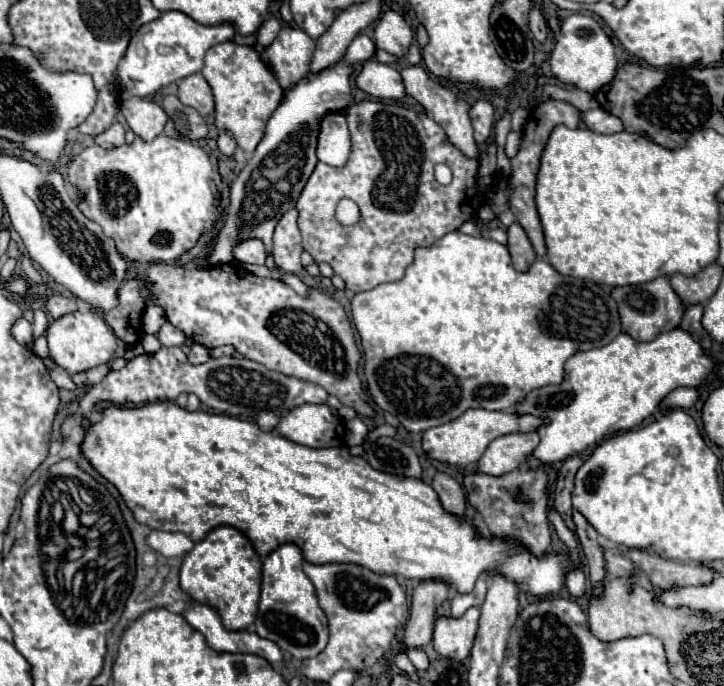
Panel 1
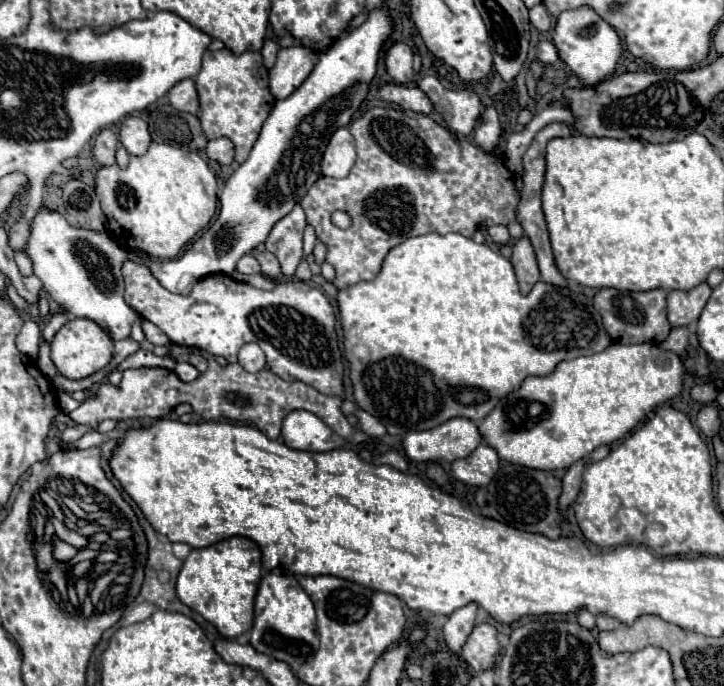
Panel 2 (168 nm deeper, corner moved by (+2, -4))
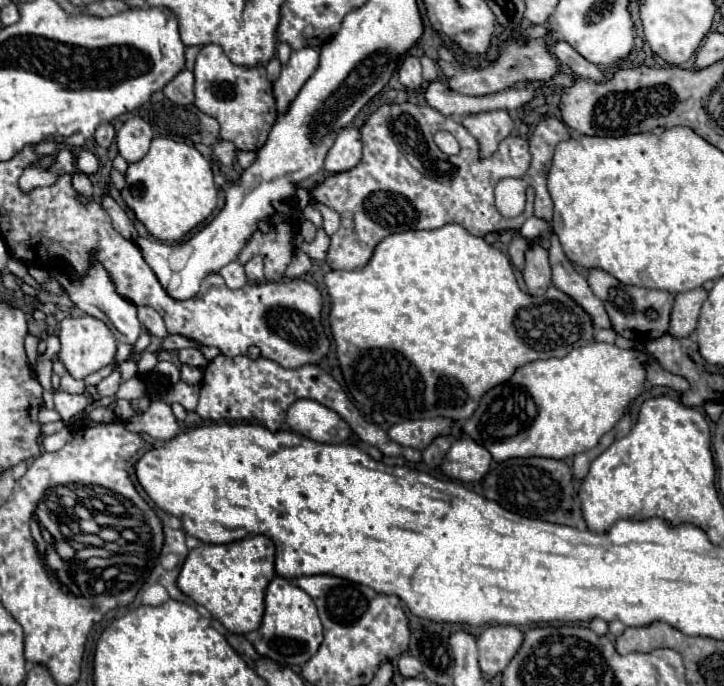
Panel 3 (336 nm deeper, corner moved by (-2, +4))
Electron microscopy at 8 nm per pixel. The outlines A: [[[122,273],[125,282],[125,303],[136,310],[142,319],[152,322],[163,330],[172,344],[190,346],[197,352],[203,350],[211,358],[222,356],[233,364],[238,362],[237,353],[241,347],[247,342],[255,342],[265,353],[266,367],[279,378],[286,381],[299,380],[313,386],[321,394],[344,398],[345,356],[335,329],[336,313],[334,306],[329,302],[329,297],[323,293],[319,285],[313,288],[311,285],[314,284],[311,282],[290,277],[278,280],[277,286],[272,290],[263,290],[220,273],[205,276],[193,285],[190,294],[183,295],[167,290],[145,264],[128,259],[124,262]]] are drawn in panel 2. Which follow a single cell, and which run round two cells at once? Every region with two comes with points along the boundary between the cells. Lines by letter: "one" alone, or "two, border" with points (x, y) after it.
A: one

